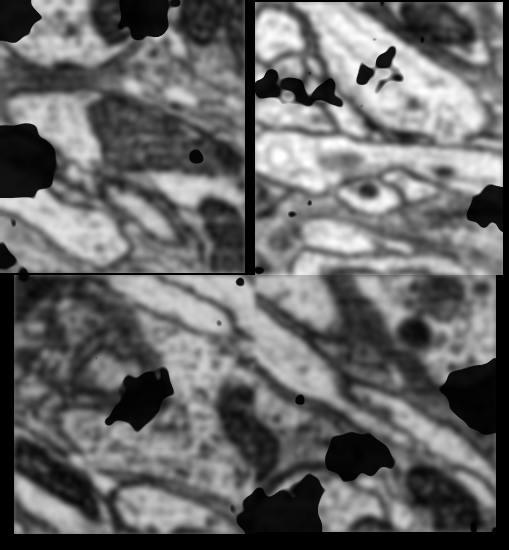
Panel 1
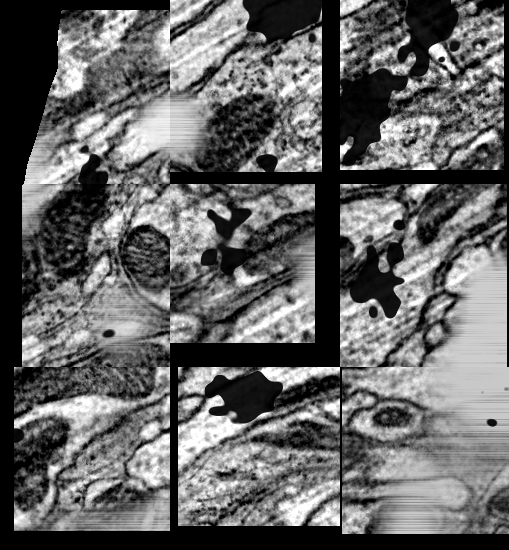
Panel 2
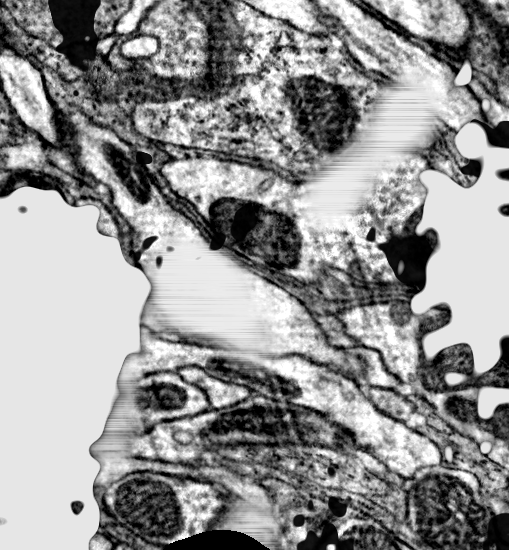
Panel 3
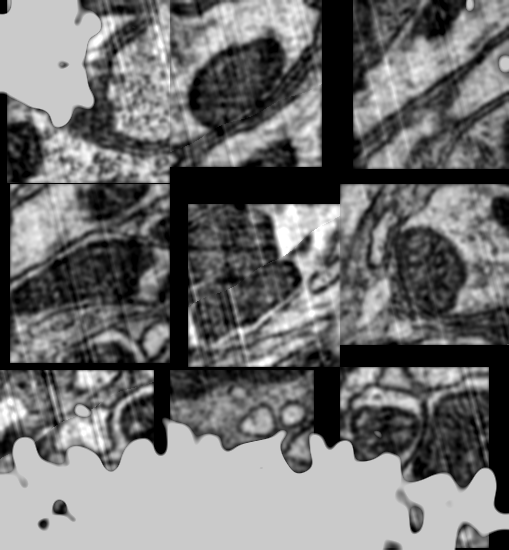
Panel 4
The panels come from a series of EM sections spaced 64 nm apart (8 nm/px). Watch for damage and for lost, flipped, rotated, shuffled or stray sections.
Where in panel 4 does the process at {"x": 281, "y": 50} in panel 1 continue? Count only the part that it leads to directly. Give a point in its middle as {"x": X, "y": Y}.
{"x": 86, "y": 431}

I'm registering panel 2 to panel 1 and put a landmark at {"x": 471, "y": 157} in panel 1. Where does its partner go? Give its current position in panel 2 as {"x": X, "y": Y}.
{"x": 293, "y": 373}

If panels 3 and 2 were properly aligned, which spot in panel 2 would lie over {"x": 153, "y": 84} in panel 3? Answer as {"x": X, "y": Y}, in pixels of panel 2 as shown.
{"x": 409, "y": 111}

